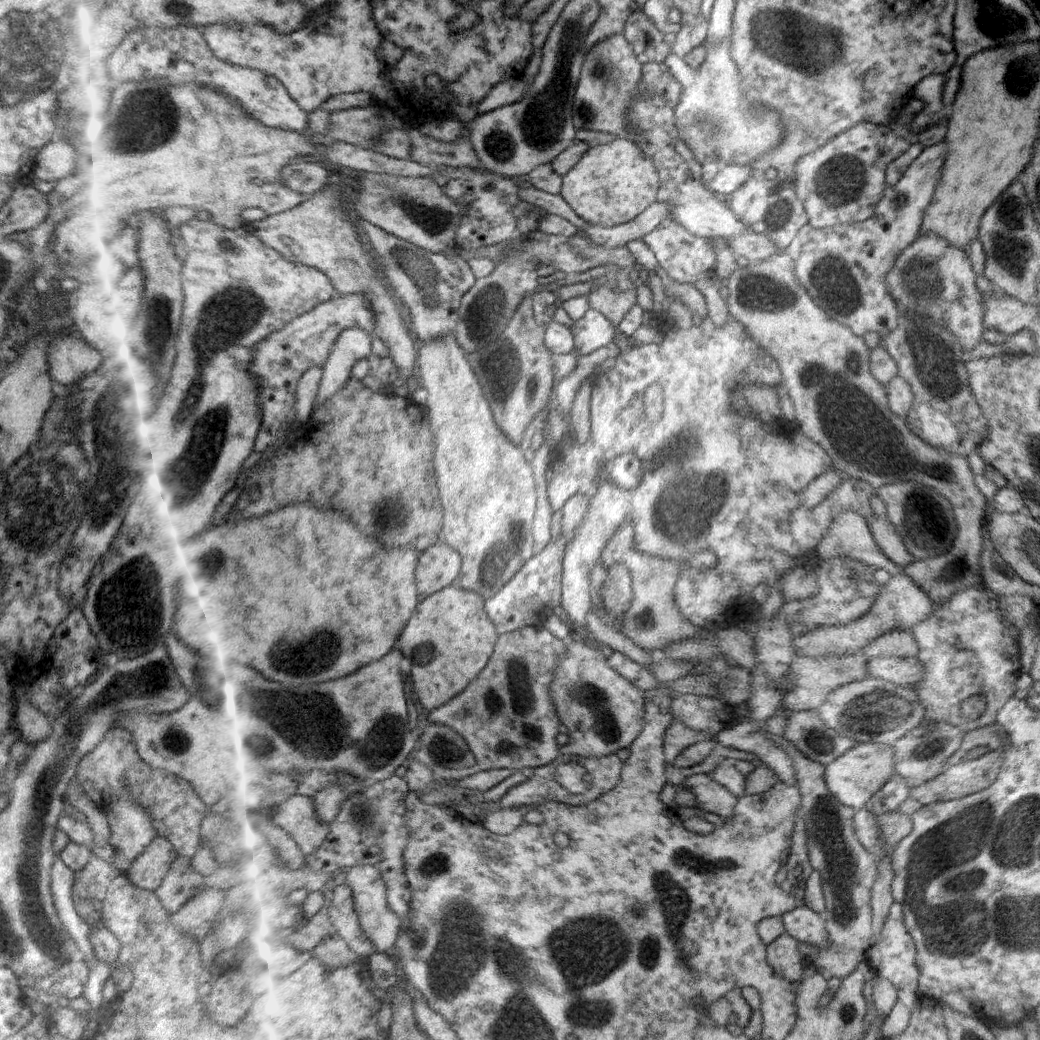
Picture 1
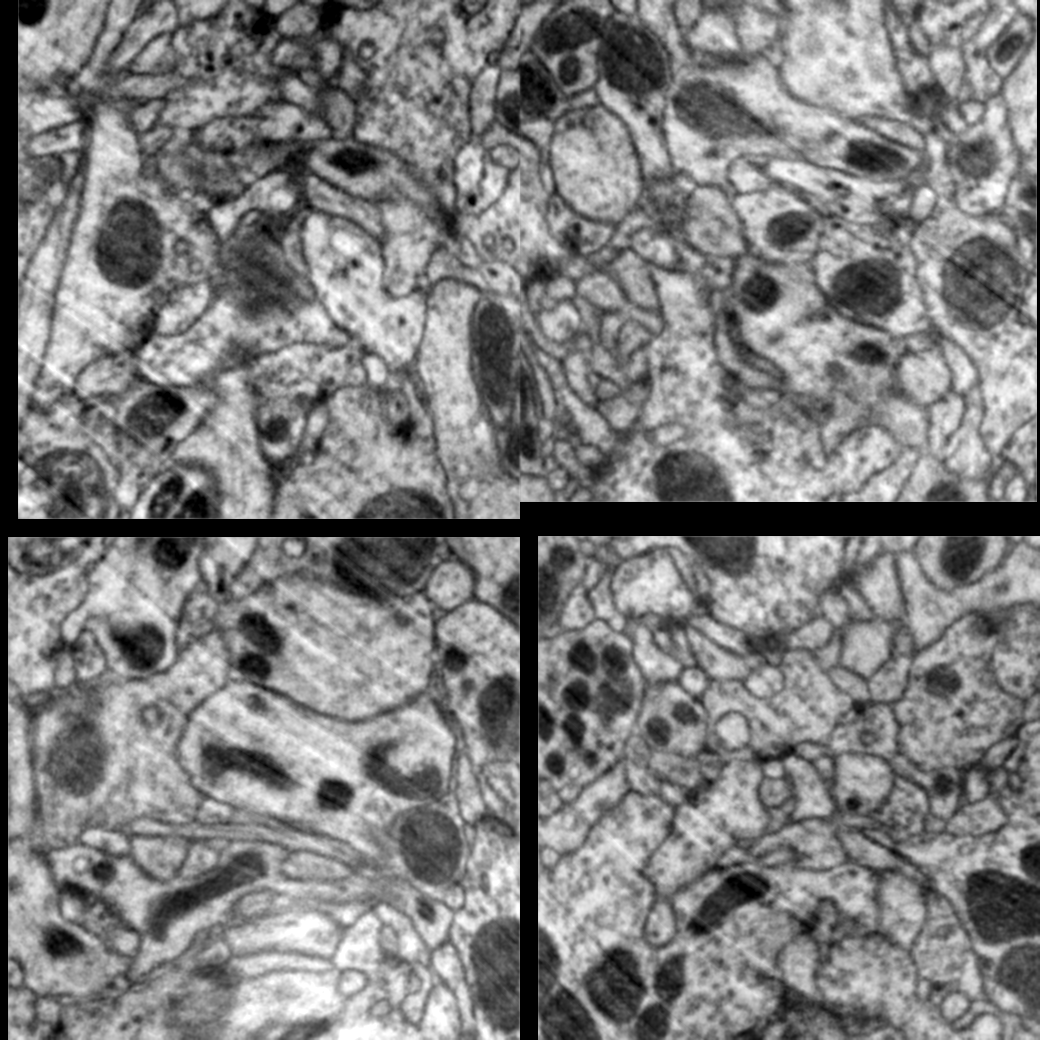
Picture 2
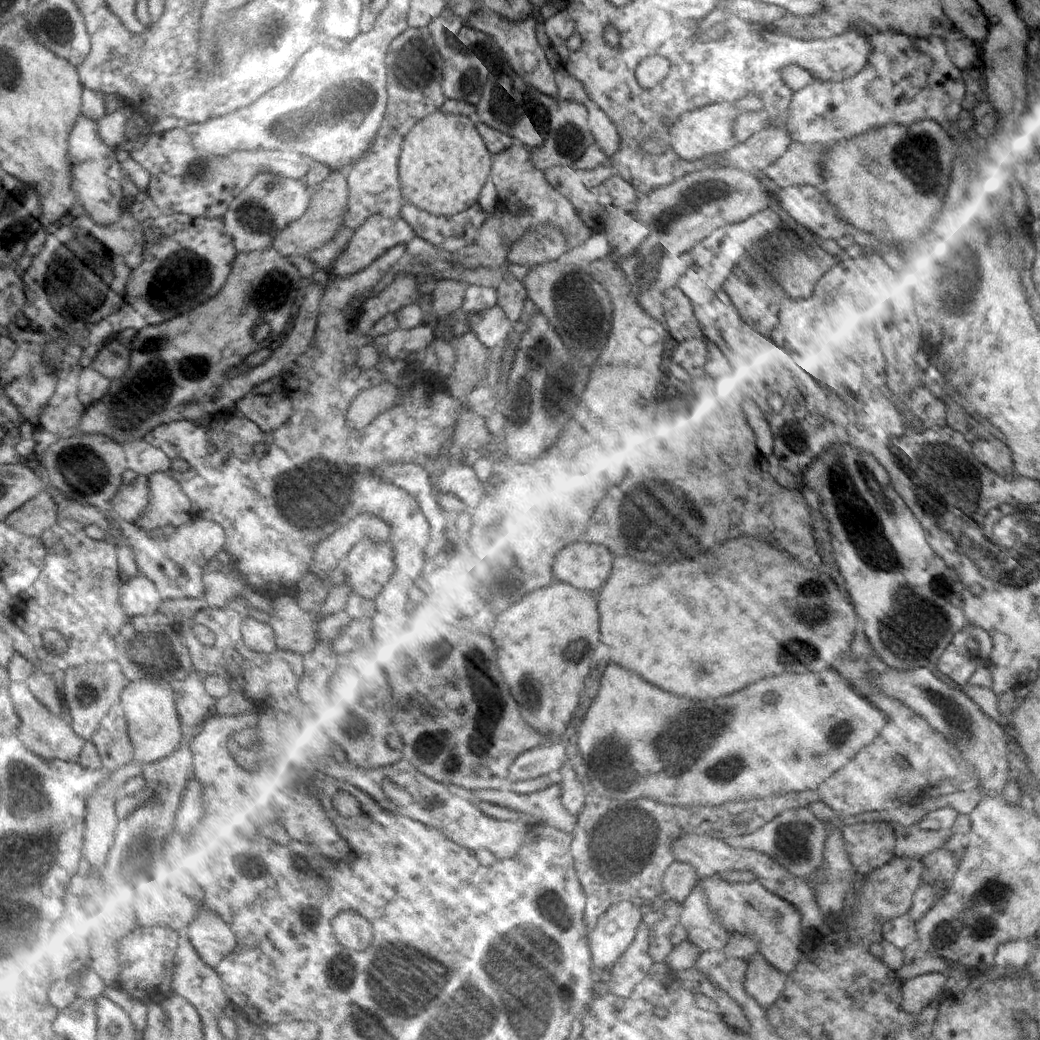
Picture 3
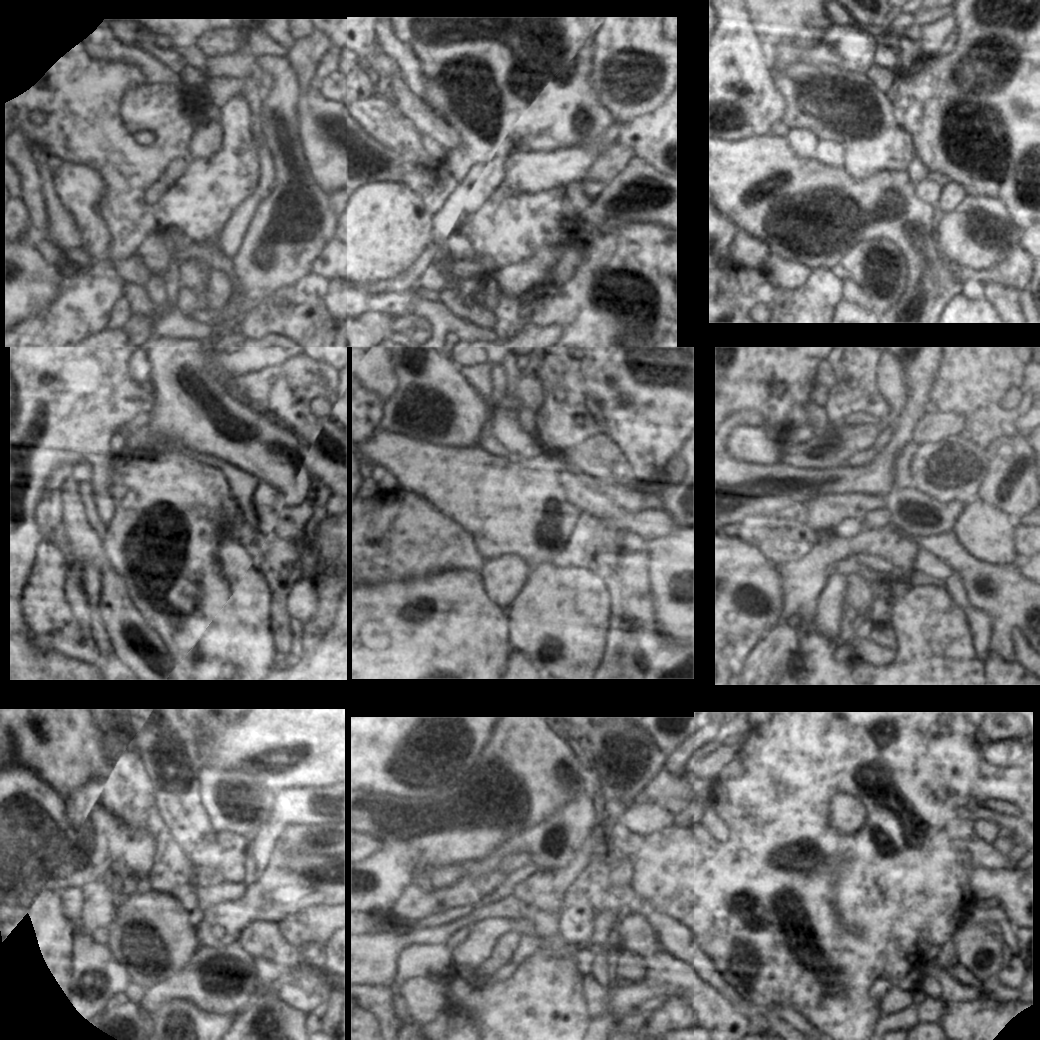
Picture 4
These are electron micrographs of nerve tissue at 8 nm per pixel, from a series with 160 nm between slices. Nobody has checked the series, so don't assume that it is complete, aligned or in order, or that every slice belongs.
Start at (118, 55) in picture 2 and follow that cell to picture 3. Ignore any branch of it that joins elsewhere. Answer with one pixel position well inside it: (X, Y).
(956, 5)

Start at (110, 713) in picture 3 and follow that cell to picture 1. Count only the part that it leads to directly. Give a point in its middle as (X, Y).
(891, 795)

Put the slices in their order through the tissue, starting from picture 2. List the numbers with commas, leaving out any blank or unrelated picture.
2, 3, 1, 4

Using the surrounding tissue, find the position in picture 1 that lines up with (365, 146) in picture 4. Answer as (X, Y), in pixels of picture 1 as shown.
(637, 106)

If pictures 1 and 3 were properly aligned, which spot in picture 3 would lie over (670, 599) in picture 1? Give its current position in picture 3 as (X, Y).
(310, 568)

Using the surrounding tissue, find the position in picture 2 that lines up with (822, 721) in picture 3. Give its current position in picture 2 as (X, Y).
(219, 730)

